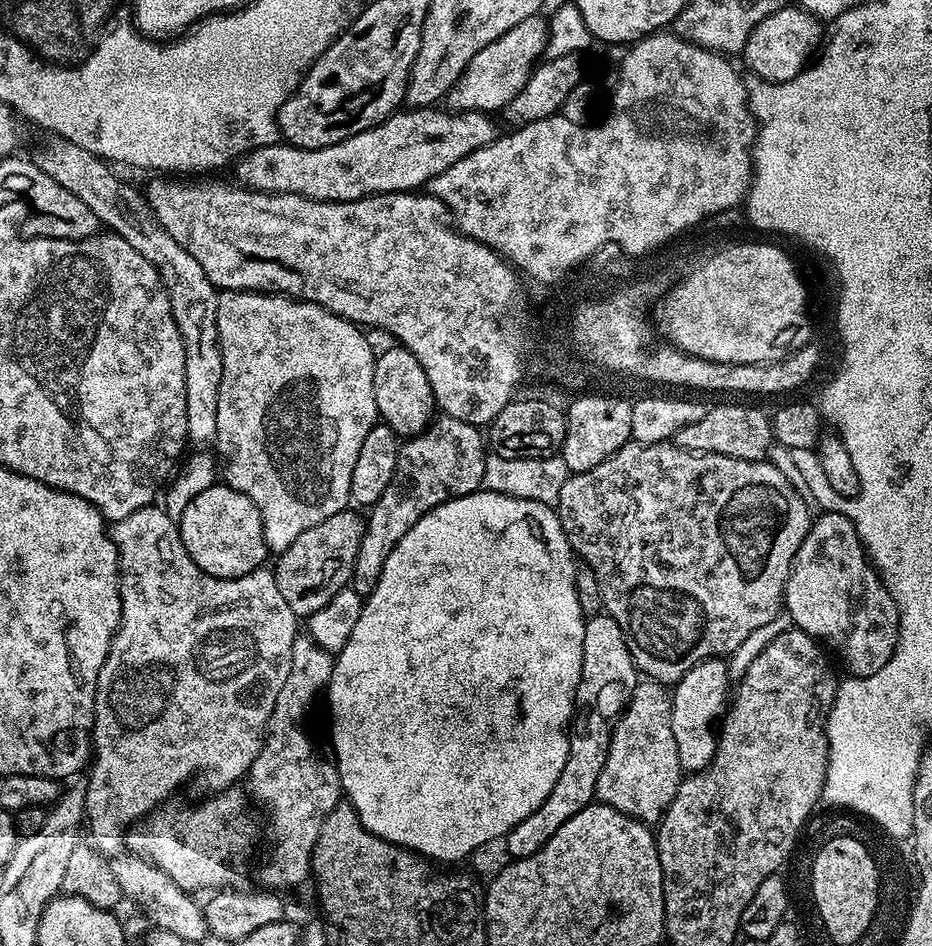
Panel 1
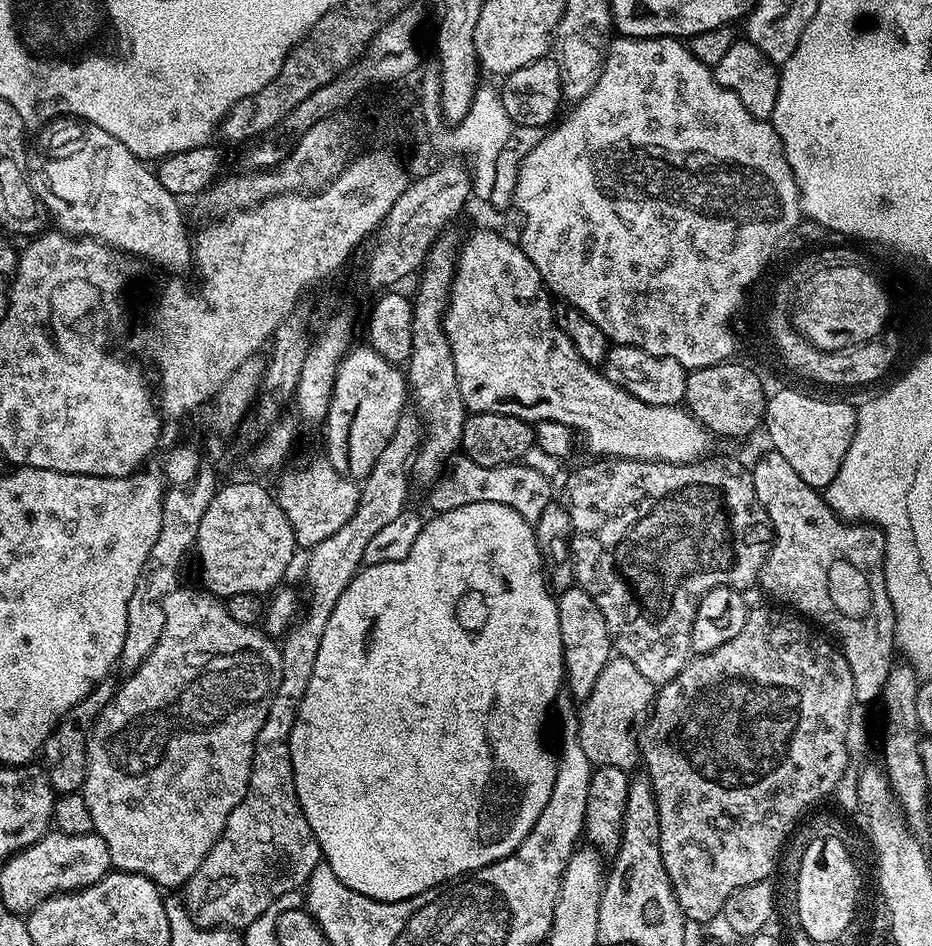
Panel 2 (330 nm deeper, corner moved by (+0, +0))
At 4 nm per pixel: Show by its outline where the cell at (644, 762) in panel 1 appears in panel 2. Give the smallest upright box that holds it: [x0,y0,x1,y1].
[579,654,657,770]

